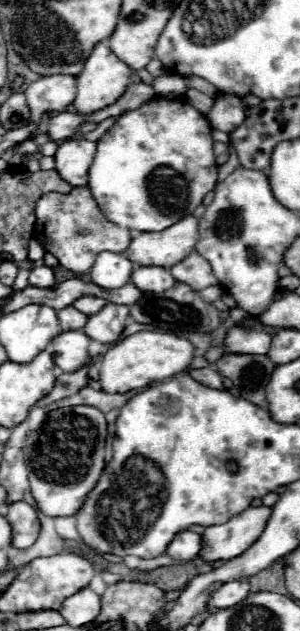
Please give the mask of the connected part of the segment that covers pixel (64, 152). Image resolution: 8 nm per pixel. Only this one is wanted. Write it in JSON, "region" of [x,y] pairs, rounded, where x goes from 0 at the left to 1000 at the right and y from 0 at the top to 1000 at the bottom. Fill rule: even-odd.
{"region":[[[220,220],[187,239],[187,271],[240,296],[293,293],[293,268],[320,242],[320,227],[287,220]]]}

